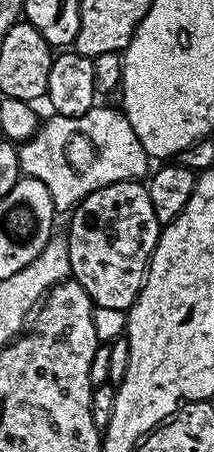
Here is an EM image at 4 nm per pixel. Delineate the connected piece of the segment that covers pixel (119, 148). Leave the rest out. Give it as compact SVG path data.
M94 107L81 117L49 116L49 121L45 120L35 135L19 146L21 174L46 183L57 214L67 214L91 193L116 181L149 176L148 152L138 143L128 116L119 108L100 108Z

